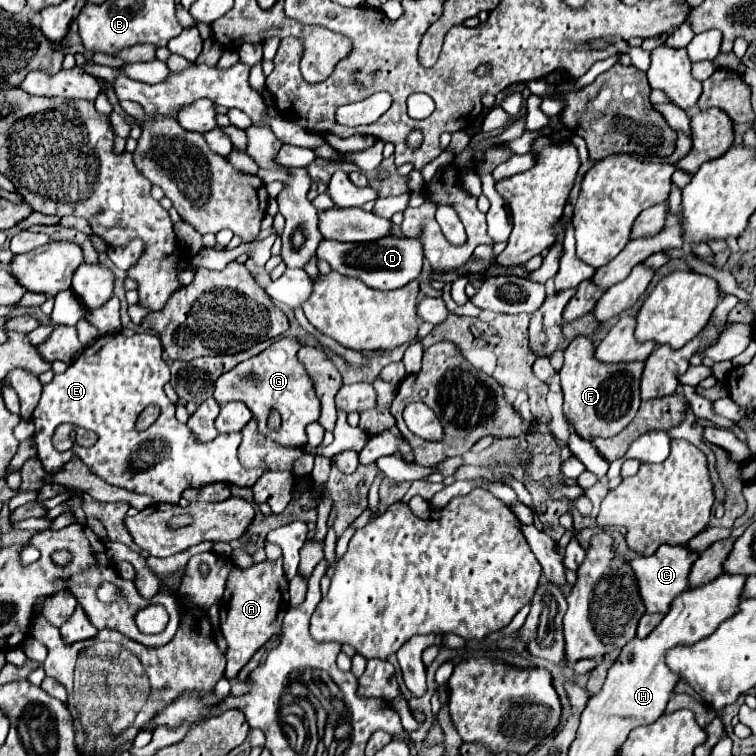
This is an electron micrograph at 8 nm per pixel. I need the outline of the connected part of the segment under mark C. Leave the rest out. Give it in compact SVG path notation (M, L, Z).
M663 544L653 556L639 556L629 562L633 566L633 572L637 574L639 594L647 612L661 612L661 614L669 612L673 598L677 598L683 590L689 588L689 572L697 558L699 558L699 552L693 552L687 546Z

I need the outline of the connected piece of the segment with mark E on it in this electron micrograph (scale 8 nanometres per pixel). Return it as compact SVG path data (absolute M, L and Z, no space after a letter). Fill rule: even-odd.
M107 334L87 346L81 358L63 374L55 374L53 380L43 386L41 400L33 412L33 440L43 468L57 472L77 456L107 484L169 504L177 504L185 488L201 488L213 482L253 486L267 468L245 470L241 466L237 458L241 432L219 434L211 442L199 442L187 424L175 418L175 406L163 392L163 386L169 382L169 366L161 354L161 342L153 334L133 334L131 338ZM149 404L161 406L161 416L149 430L137 432L135 420ZM59 424L83 426L85 430L93 430L99 438L91 448L79 450L79 454L57 452L51 444L51 436Z

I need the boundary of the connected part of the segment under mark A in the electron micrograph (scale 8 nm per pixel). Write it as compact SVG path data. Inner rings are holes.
M265 560L253 564L247 570L233 568L227 578L225 594L219 602L221 610L221 632L227 640L227 668L225 678L235 678L237 672L251 660L251 656L275 634L281 632L283 616L287 604L283 600L283 590L287 590L287 578L283 572L283 560Z

